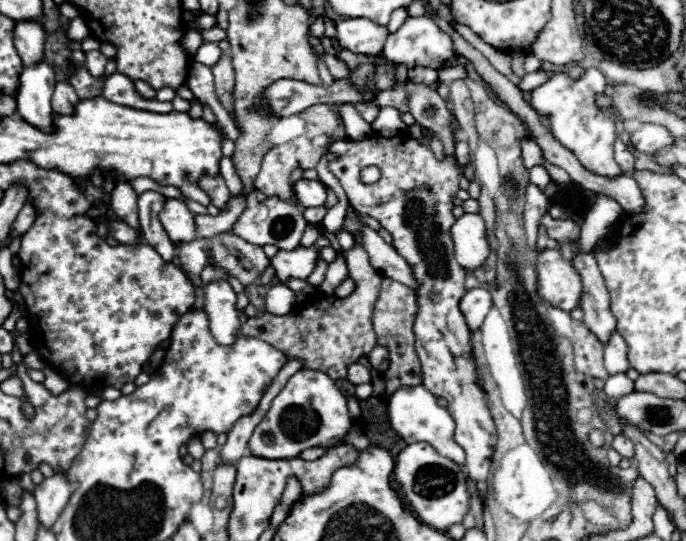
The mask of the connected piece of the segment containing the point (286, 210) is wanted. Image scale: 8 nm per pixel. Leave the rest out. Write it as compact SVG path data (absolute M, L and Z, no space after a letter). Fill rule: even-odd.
M268 197L262 203L256 203L254 207L248 207L240 219L236 221L236 225L232 227L232 231L236 235L240 235L242 239L246 239L248 243L254 245L266 245L272 243L280 249L296 249L300 245L300 237L306 229L306 219L302 215L302 209L298 207L296 201L282 201L280 197Z

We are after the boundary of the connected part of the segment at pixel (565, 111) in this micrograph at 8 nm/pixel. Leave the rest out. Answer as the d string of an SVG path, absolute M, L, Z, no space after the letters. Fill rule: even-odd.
M588 69L586 75L578 81L570 79L564 73L556 73L552 79L548 79L544 85L536 87L532 91L530 105L538 111L548 115L552 135L570 149L576 159L592 173L604 175L604 177L618 177L622 173L620 165L614 159L614 119L606 115L602 109L596 107L594 95L602 93L606 87L606 77L598 69Z

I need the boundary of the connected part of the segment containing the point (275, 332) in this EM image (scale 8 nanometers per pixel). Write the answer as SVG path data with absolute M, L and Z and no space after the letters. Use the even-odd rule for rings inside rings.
M346 217L344 229L354 235L354 247L345 254L348 276L354 281L356 288L352 295L344 299L338 299L334 295L318 295L318 299L312 299L310 303L298 307L288 315L272 315L268 311L262 311L258 317L248 317L248 321L240 329L242 335L266 341L272 347L280 349L288 359L304 361L304 369L328 373L328 377L332 377L334 381L344 379L348 367L360 357L370 355L370 351L378 345L370 317L382 277L372 269L368 253L364 253L364 247L360 245L360 221Z

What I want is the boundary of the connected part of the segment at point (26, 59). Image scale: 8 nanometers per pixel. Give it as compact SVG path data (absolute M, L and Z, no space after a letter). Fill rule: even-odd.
M16 21L14 45L24 65L44 59L44 29L36 21Z

